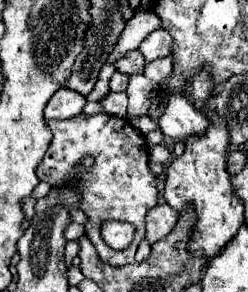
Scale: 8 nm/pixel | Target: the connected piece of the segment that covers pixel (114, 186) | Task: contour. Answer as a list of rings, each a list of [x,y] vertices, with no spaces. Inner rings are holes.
[[[105,112],[95,116],[79,114],[69,120],[49,120],[49,130],[53,140],[41,164],[37,166],[39,180],[47,180],[51,186],[63,184],[77,162],[85,154],[97,160],[97,172],[87,174],[85,182],[75,180],[81,190],[81,210],[89,216],[85,224],[85,234],[93,242],[99,258],[109,266],[127,266],[135,262],[135,250],[141,238],[145,236],[145,212],[157,204],[157,188],[155,176],[149,170],[149,156],[147,156],[147,142],[145,138],[129,124],[129,120],[109,116]],[[103,220],[123,220],[135,226],[135,238],[125,250],[113,250],[105,244],[99,233],[99,224]]]

